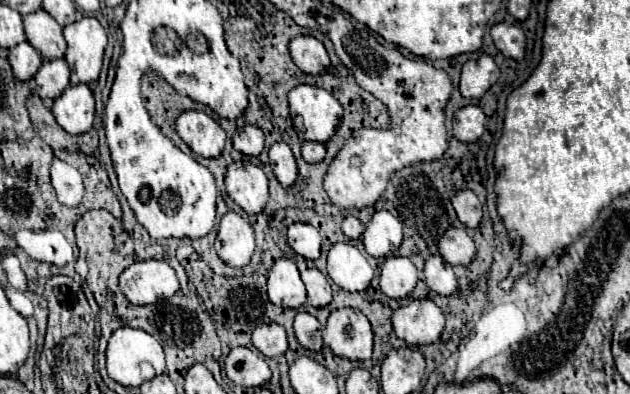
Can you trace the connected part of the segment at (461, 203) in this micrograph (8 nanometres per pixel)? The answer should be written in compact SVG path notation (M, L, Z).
M461 190L453 196L453 208L459 216L459 220L467 226L467 228L477 228L481 224L483 218L483 210L481 210L481 202L479 198L471 192L471 190Z

